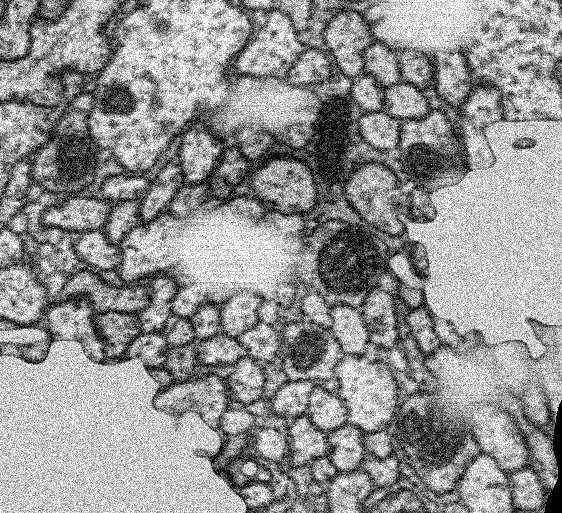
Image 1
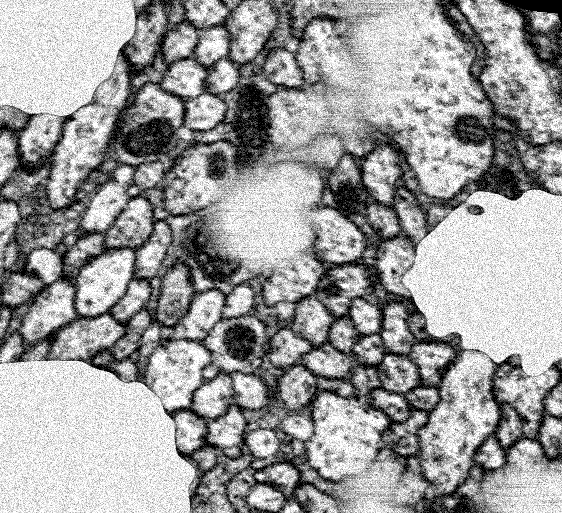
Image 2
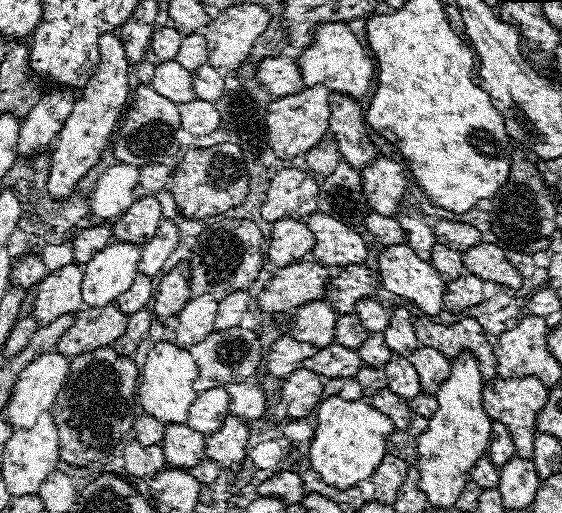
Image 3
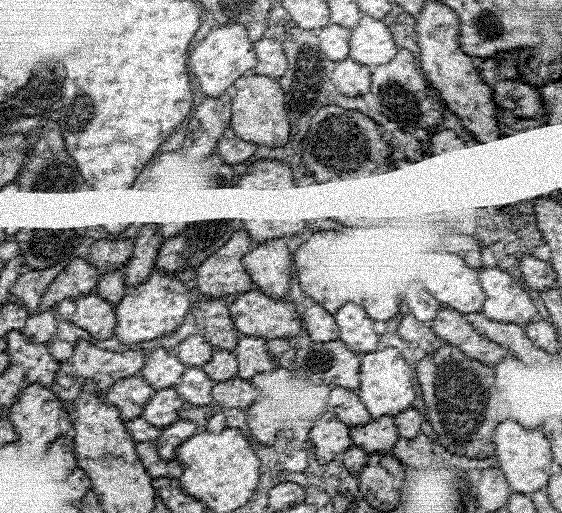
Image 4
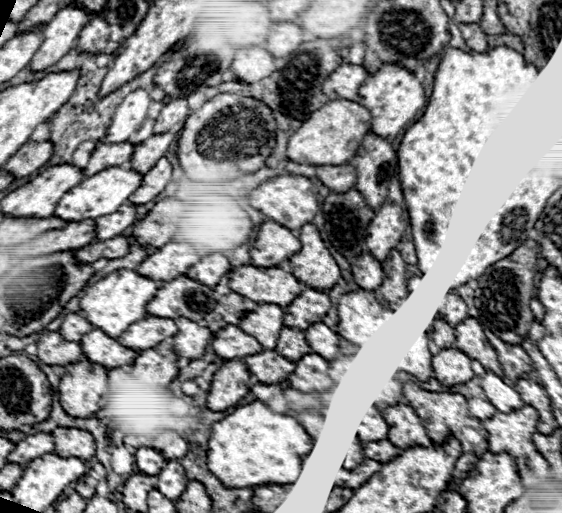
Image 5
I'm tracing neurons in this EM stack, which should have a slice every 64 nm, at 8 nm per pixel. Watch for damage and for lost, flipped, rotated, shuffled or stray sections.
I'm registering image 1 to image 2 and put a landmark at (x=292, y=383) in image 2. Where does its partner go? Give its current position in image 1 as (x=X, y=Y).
(x=249, y=380)

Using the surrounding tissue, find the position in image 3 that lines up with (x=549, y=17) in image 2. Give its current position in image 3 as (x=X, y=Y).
(x=545, y=31)

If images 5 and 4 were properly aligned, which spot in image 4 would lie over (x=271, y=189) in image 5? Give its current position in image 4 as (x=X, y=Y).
(x=283, y=183)

